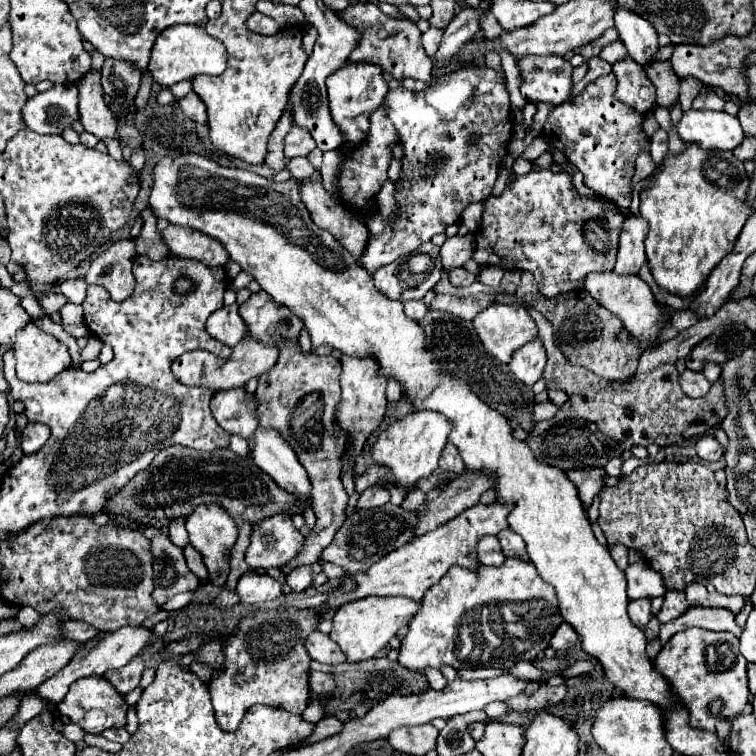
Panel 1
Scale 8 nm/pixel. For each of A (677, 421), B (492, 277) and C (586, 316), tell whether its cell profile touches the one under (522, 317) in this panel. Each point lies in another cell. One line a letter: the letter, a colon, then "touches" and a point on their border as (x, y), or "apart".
A: touches (534, 321)
B: apart
C: touches (522, 305)

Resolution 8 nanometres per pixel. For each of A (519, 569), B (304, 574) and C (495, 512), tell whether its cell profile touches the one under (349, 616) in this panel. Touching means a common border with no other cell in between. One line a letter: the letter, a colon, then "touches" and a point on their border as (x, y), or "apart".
A: touches (416, 614)
B: apart
C: touches (380, 596)

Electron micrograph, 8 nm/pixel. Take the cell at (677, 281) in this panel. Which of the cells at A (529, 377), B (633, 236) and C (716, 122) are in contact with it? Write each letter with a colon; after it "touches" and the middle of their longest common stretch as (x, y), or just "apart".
A: apart
B: touches (646, 236)
C: touches (708, 149)

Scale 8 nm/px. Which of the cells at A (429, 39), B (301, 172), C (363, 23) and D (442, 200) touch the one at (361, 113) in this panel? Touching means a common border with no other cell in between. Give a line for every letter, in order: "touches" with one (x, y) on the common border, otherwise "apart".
A: apart
B: apart
C: touches (367, 62)
D: touches (384, 96)

